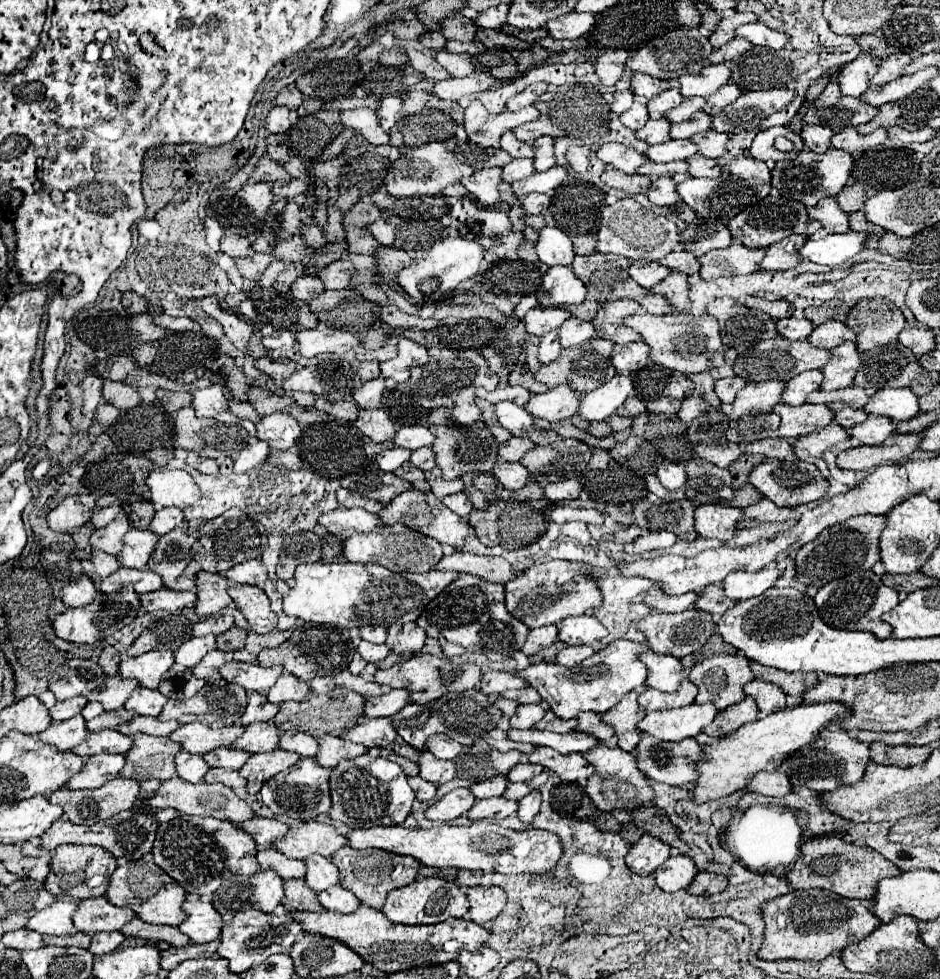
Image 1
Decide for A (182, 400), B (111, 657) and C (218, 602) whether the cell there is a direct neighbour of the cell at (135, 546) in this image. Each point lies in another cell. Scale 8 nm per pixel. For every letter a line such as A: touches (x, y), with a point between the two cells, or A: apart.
A: apart
B: apart
C: apart

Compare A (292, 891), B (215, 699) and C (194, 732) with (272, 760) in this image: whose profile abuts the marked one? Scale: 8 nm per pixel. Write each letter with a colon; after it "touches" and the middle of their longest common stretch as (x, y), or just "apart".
A: apart
B: apart
C: apart

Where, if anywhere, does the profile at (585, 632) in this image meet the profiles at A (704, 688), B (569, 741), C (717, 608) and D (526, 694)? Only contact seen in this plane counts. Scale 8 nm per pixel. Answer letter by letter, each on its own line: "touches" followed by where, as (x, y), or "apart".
A: apart
B: apart
C: apart
D: apart

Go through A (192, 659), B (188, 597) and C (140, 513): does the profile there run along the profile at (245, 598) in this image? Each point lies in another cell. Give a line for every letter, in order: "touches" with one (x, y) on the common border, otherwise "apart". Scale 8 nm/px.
A: apart
B: apart
C: apart

